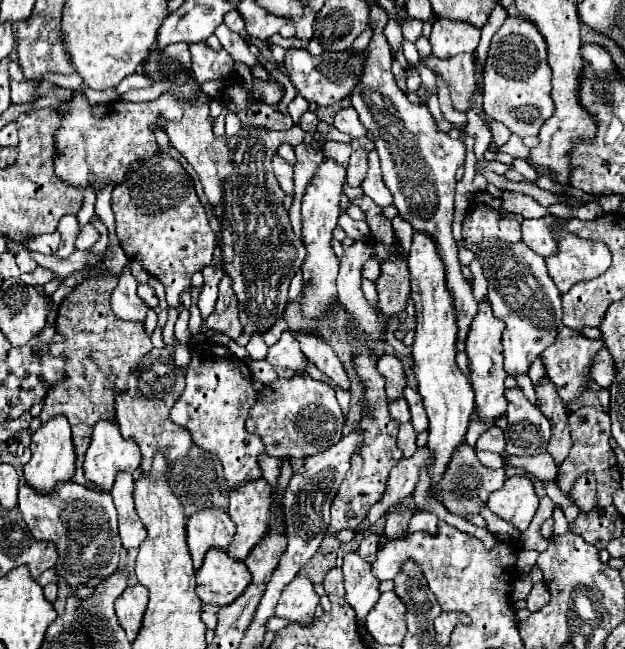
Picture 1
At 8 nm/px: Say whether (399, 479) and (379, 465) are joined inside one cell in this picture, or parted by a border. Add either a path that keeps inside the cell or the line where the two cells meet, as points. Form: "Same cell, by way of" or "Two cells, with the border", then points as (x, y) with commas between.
Two cells, with the border (360, 525), (365, 521), (370, 507), (375, 505), (384, 496), (388, 477), (392, 469), (398, 464), (398, 461), (403, 458)

